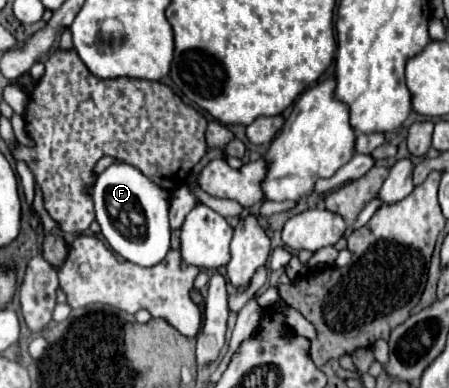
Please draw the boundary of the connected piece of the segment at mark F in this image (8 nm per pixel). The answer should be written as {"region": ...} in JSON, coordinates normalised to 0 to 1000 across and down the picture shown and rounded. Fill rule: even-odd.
{"region":[[[245,423],[218,454],[205,485],[205,515],[227,608],[276,670],[334,691],[370,665],[379,644],[374,495],[343,479],[343,469],[334,469],[307,433],[281,423]]]}

